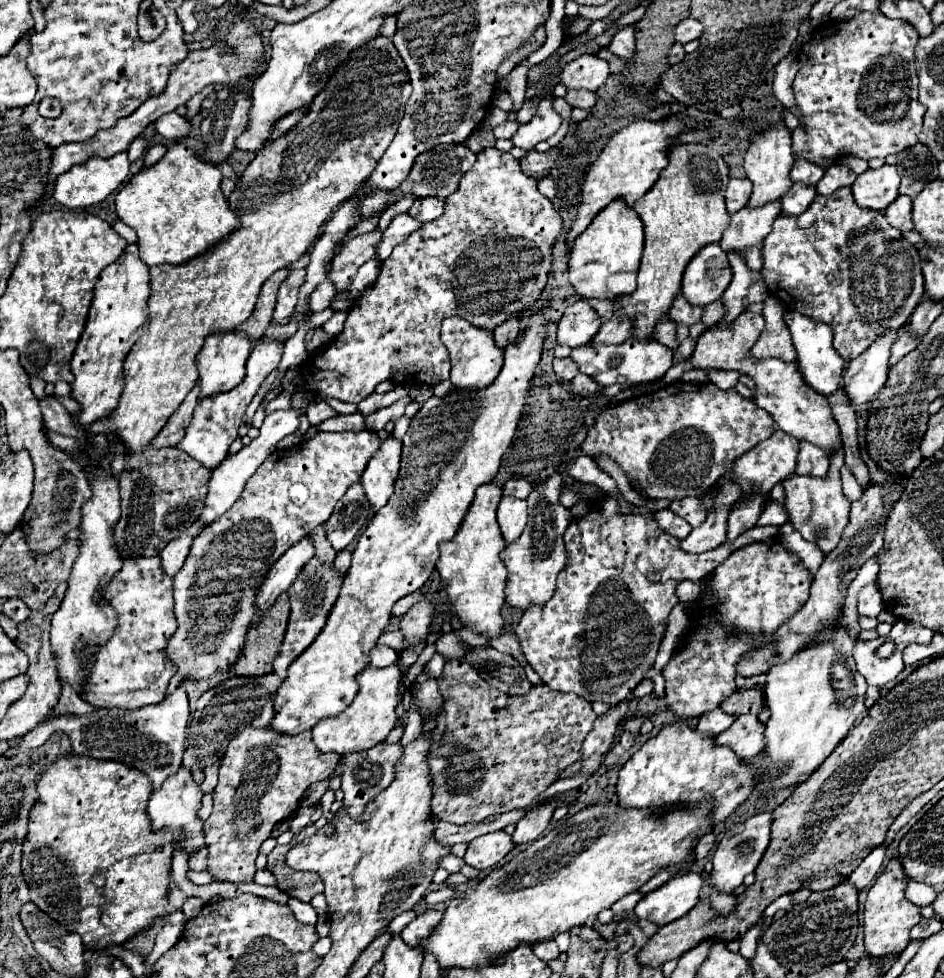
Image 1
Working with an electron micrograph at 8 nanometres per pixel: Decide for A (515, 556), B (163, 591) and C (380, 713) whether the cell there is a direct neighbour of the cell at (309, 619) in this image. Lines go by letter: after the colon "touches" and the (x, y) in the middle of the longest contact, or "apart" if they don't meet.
A: apart
B: apart
C: apart

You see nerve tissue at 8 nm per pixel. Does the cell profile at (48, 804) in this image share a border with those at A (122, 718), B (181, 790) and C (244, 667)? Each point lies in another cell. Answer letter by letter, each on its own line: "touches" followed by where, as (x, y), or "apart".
A: touches (117, 761)
B: touches (151, 822)
C: apart

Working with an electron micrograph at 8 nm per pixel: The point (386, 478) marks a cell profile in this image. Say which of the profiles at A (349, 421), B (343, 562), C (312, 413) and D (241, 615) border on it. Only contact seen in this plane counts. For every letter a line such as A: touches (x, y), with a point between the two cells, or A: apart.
A: apart
B: apart
C: apart
D: touches (367, 461)

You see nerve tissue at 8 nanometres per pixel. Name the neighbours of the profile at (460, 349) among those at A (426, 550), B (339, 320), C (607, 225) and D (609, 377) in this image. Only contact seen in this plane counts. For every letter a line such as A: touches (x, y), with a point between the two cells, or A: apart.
A: touches (488, 383)
B: apart
C: apart
D: apart

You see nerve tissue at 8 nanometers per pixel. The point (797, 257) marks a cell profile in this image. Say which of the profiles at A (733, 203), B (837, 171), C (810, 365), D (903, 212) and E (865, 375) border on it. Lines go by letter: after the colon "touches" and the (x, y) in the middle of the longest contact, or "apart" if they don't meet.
A: apart
B: touches (833, 191)
C: touches (825, 323)
D: touches (890, 223)
E: touches (872, 342)

